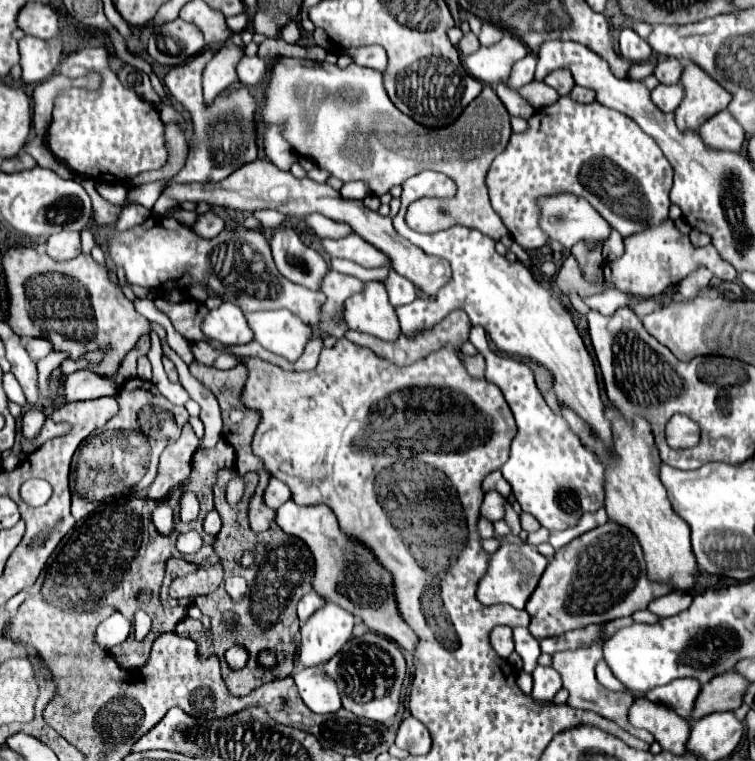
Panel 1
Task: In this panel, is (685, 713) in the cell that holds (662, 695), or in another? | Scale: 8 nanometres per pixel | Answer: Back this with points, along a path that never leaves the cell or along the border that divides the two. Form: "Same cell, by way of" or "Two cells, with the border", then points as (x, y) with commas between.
Same cell, by way of (674, 703)

